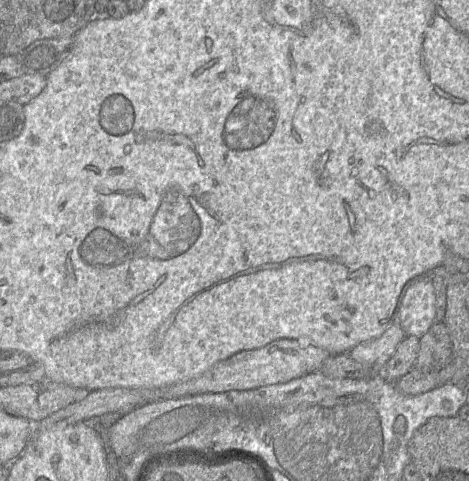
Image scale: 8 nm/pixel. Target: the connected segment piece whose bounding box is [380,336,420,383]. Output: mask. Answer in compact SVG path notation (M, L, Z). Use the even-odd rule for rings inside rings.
M405 336L388 360L380 376L389 382L396 383L415 365L419 354L420 338Z

